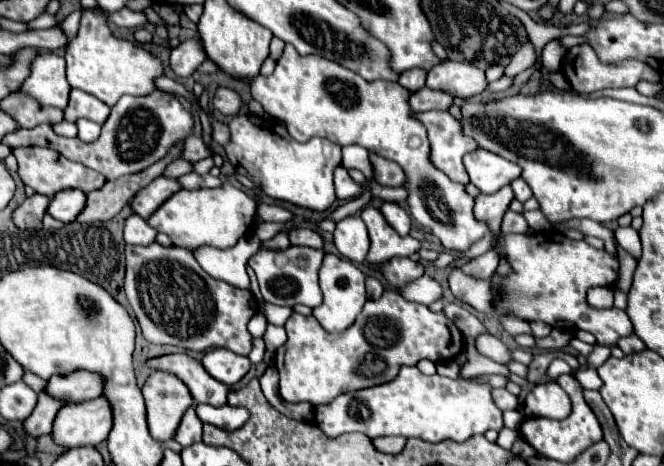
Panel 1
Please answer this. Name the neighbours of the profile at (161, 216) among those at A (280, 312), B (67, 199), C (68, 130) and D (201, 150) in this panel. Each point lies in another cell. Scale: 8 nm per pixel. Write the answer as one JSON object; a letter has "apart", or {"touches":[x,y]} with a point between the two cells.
{"A":"apart","B":"apart","C":"apart","D":"apart"}

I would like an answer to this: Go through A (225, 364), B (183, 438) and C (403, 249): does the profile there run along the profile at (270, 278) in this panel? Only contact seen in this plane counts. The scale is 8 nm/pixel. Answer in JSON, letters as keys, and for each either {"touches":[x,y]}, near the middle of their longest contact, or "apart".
{"A":"apart","B":"apart","C":"apart"}

